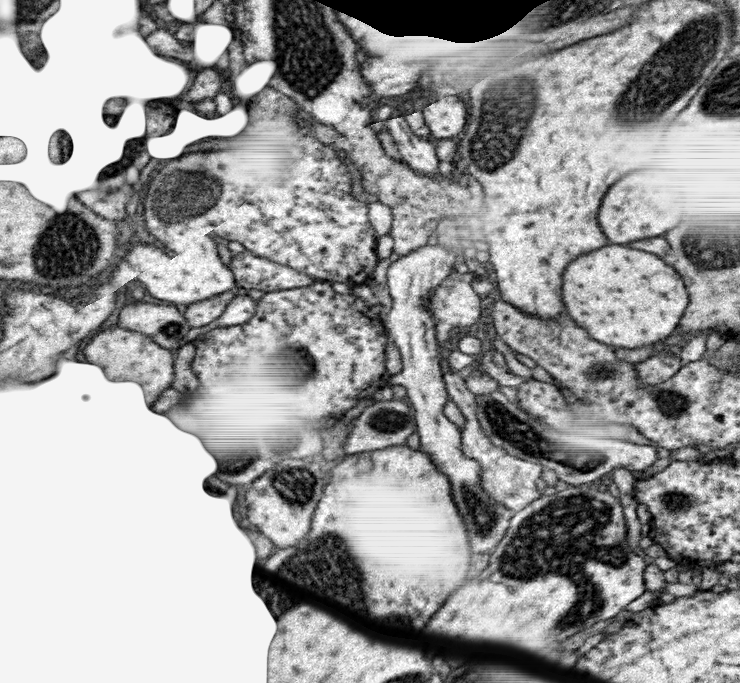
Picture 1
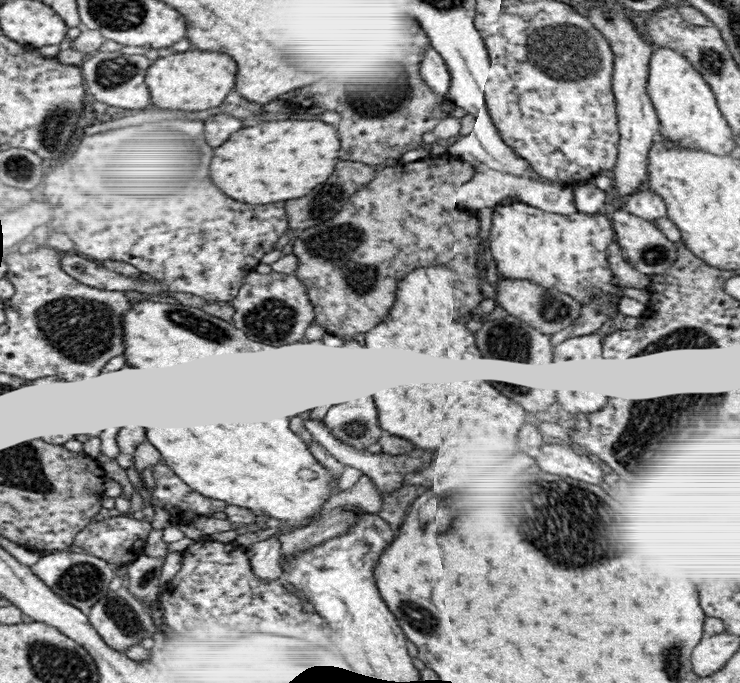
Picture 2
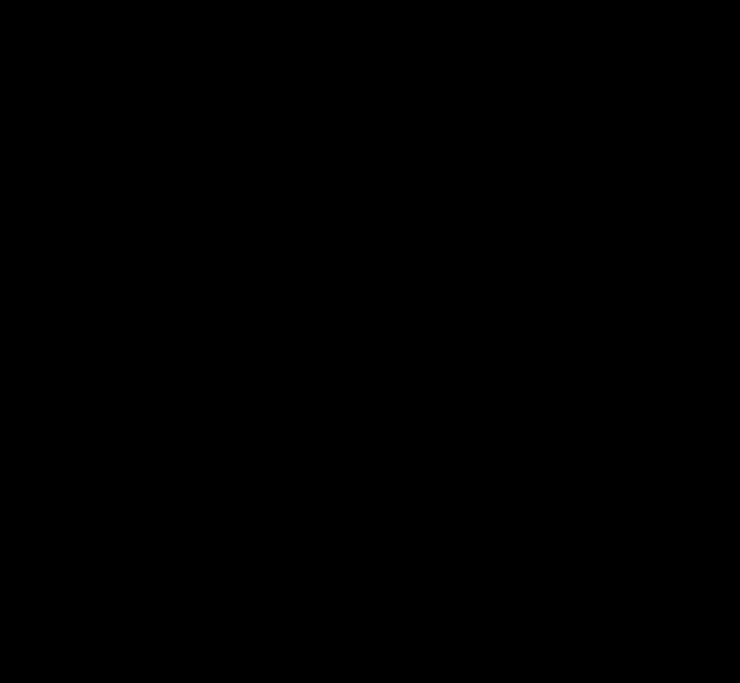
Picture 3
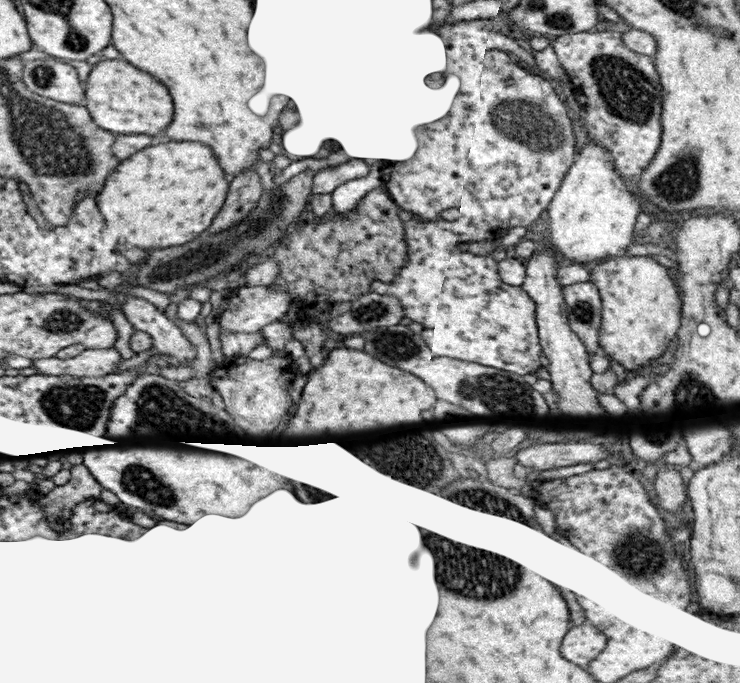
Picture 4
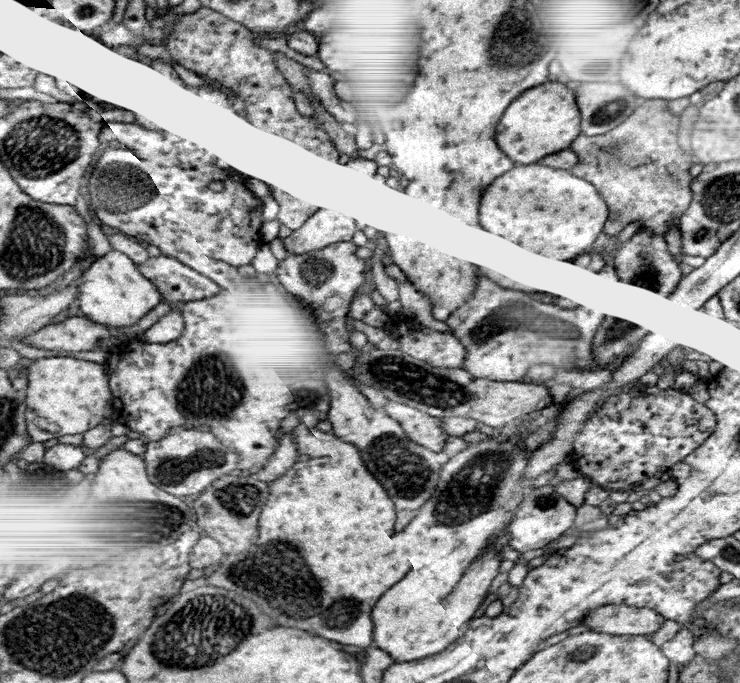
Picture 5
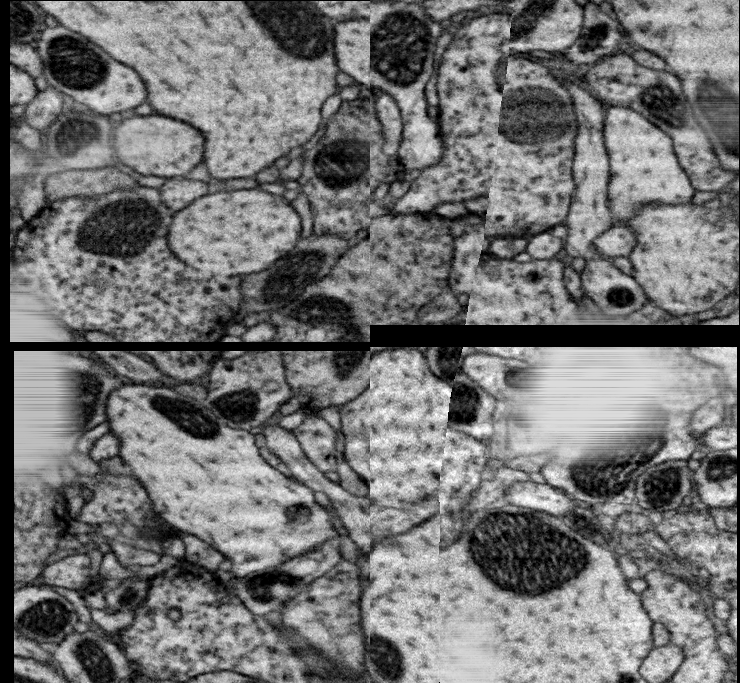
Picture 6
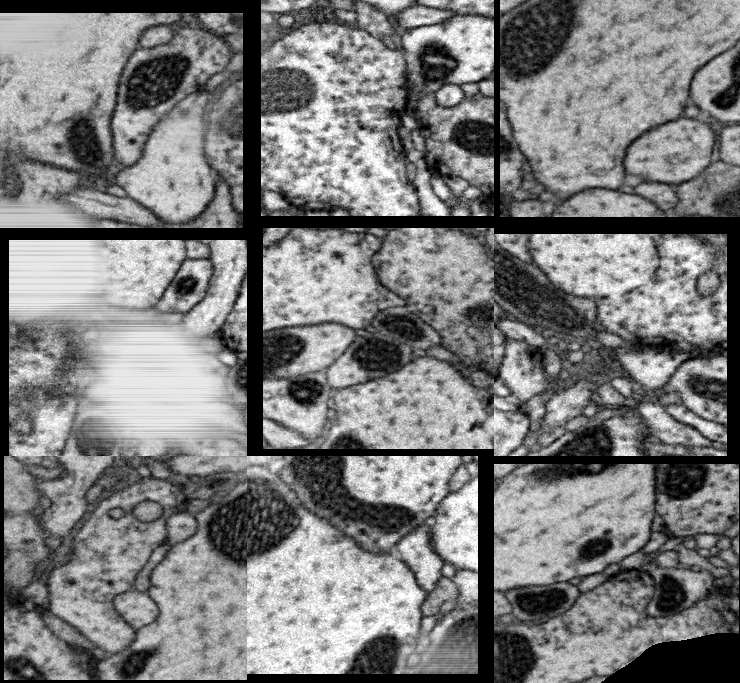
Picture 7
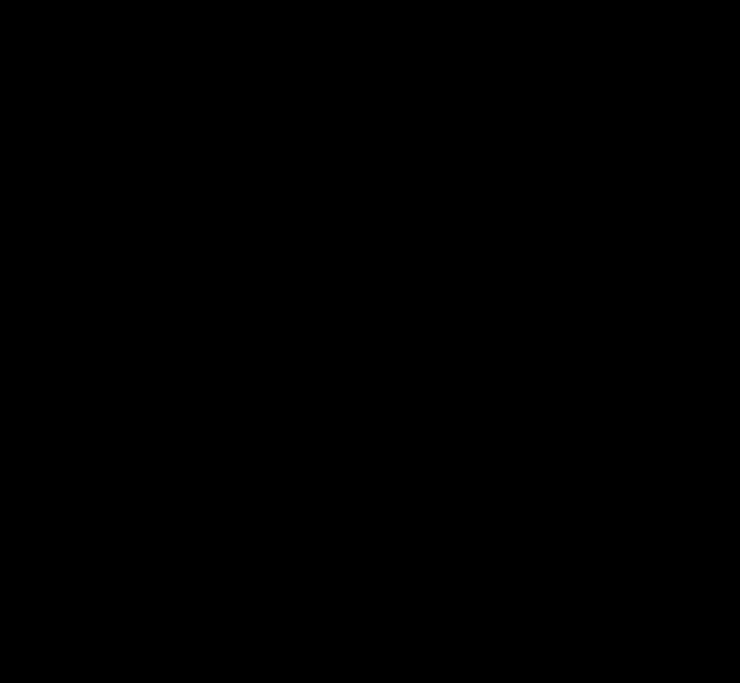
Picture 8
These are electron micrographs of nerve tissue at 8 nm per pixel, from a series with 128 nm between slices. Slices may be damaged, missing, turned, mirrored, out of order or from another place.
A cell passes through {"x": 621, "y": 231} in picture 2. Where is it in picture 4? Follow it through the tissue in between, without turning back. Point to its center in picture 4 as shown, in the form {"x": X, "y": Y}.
{"x": 581, "y": 305}

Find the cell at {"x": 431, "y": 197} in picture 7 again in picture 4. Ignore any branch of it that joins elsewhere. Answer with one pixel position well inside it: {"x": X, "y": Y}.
{"x": 343, "y": 198}

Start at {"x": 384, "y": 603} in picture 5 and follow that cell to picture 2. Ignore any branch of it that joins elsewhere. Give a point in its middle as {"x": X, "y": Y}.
{"x": 215, "y": 443}

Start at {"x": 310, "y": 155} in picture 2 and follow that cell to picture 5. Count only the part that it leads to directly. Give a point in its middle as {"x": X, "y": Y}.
{"x": 536, "y": 214}

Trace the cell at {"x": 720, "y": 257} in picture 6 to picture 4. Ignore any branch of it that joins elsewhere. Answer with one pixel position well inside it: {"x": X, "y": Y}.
{"x": 639, "y": 303}

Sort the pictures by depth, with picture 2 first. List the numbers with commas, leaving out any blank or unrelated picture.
2, 6, 7, 4, 1, 5

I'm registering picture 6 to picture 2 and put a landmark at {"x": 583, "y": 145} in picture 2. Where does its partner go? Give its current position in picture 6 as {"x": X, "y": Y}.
{"x": 542, "y": 196}

